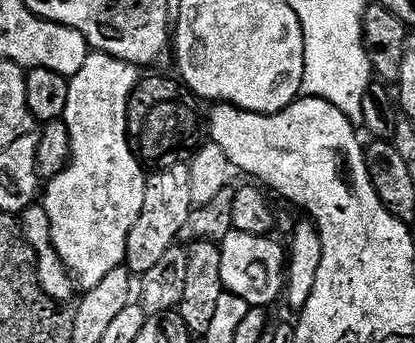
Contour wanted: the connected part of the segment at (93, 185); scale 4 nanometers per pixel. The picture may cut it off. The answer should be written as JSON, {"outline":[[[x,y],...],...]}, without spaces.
{"outline":[[[92,52],[89,53],[86,64],[78,68],[68,84],[66,112],[62,121],[68,127],[72,141],[72,157],[60,173],[51,175],[49,182],[52,183],[49,184],[48,191],[47,186],[43,191],[42,205],[50,218],[53,246],[81,291],[94,288],[94,284],[114,272],[114,268],[125,265],[130,232],[134,224],[138,224],[138,216],[142,216],[148,178],[145,167],[141,166],[132,150],[132,143],[128,141],[128,105],[141,77],[141,71],[131,62],[111,58],[109,54]]]}

